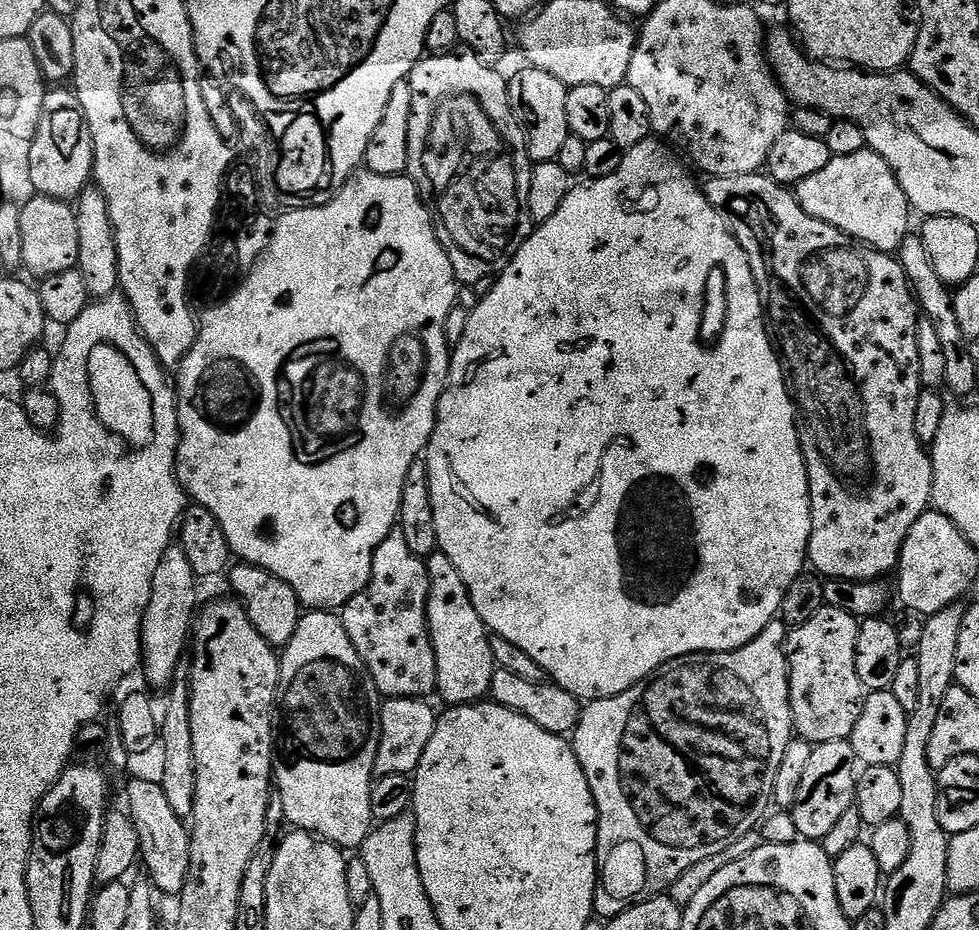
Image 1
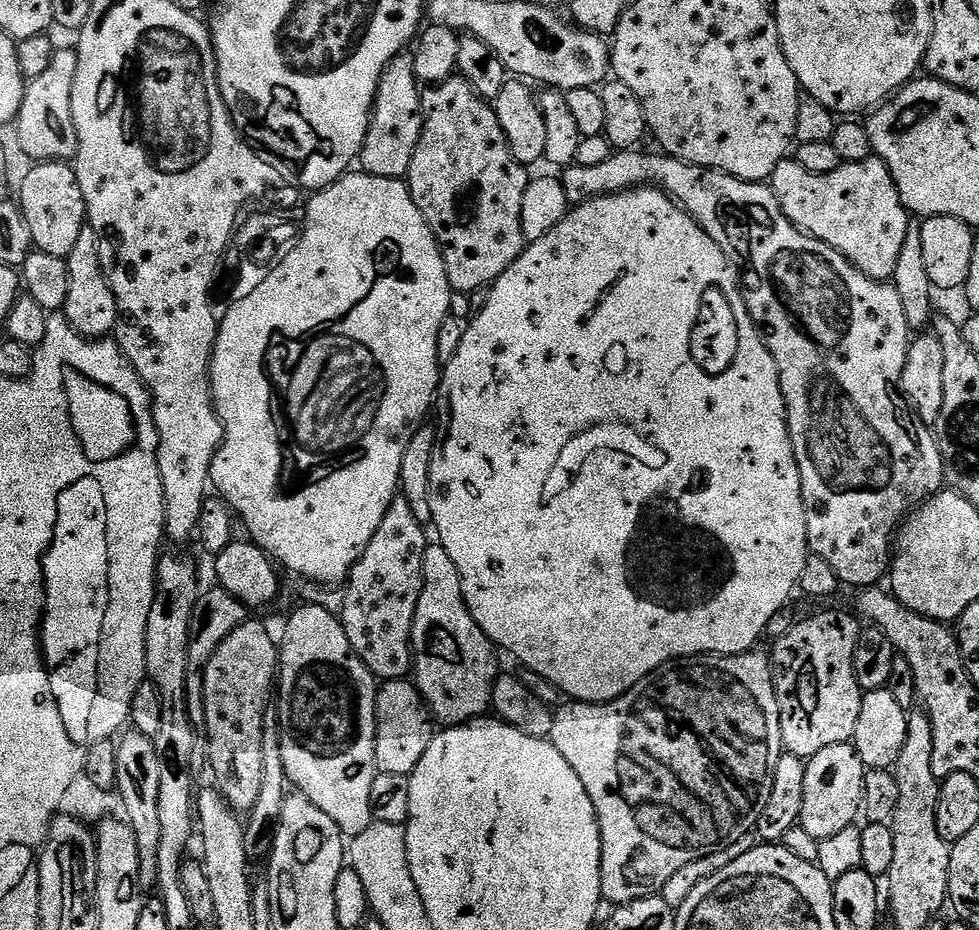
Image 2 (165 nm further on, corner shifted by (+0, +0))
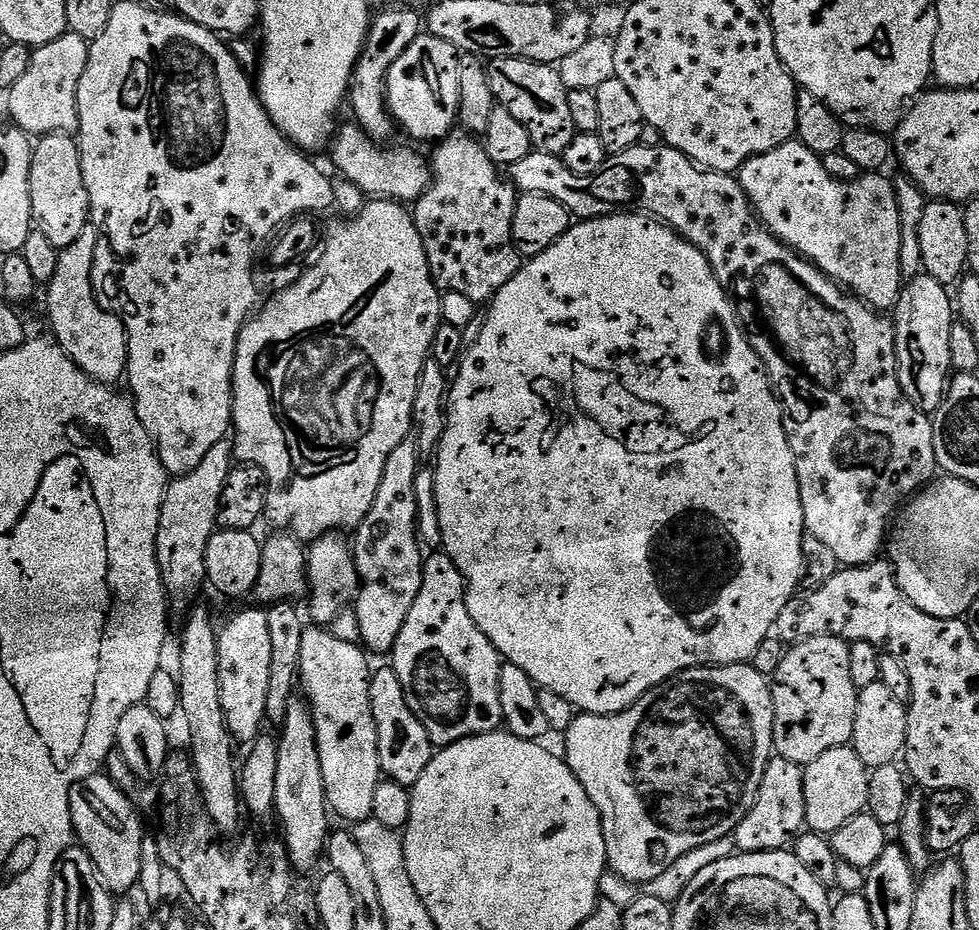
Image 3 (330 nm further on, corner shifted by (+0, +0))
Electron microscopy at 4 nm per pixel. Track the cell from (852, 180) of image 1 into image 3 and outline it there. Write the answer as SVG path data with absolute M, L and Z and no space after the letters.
M796 138L786 141L782 146L770 150L766 154L758 154L754 158L747 160L739 170L738 179L742 186L742 190L747 194L748 201L752 204L752 208L756 211L756 215L759 216L760 221L765 224L787 248L792 248L799 256L810 261L819 272L824 272L831 280L836 281L837 284L851 292L853 296L864 301L868 307L877 310L895 309L896 304L900 301L900 289L902 287L902 277L900 274L902 226L898 222L896 185L891 179L887 180L884 174L861 174L857 180L851 180L850 182L832 180L830 174L826 174L826 166L824 165L823 159L817 156L815 152L811 152L805 144L801 144L799 139Z

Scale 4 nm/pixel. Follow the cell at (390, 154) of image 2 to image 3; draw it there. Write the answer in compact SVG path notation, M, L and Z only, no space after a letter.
M388 8L385 12L377 11L372 21L372 29L368 32L368 41L364 43L362 54L352 71L350 89L350 108L355 123L359 124L365 134L375 144L387 145L398 136L398 125L388 108L388 75L390 66L406 54L410 42L422 35L422 16L412 8Z

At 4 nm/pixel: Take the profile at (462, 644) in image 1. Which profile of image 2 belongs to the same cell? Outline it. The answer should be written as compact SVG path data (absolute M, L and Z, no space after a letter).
M439 542L429 543L424 555L424 585L414 614L412 655L416 689L441 725L468 724L492 708L498 649L474 622L464 601L458 566Z

